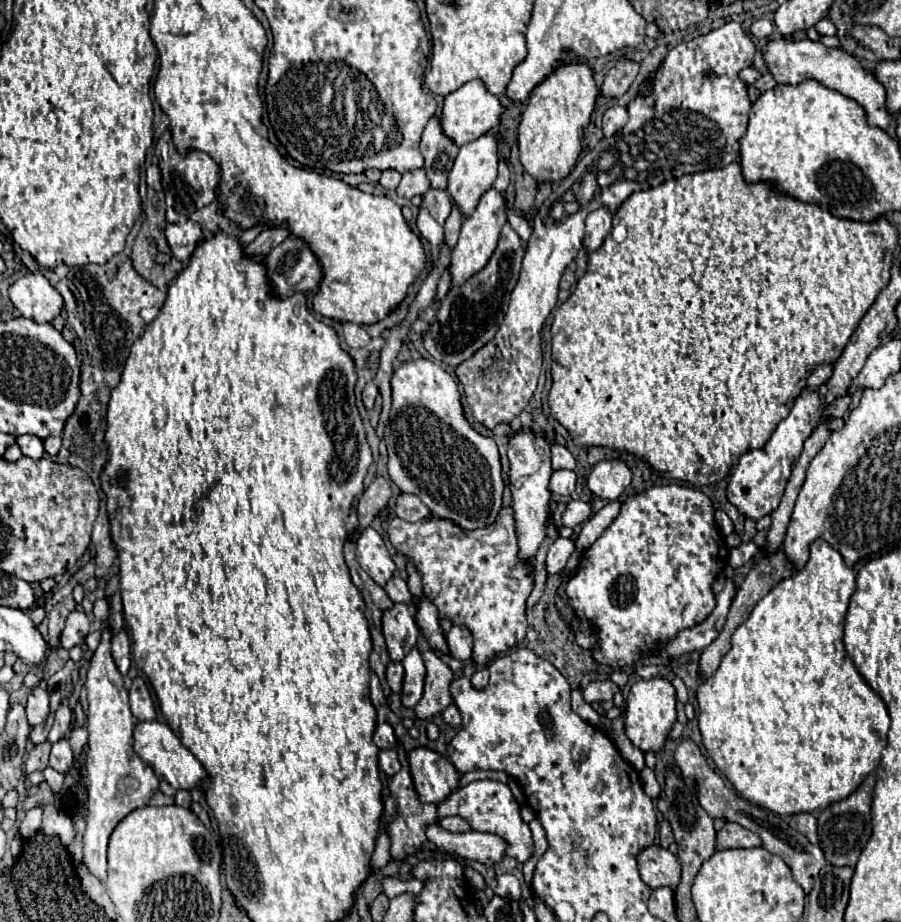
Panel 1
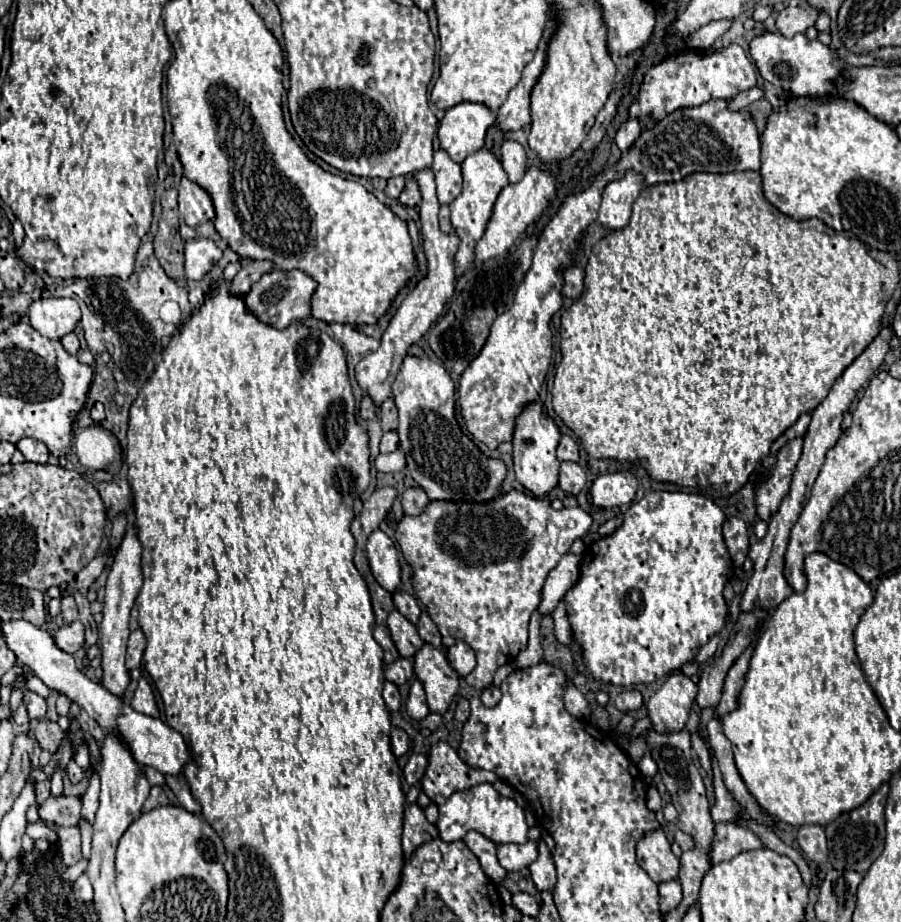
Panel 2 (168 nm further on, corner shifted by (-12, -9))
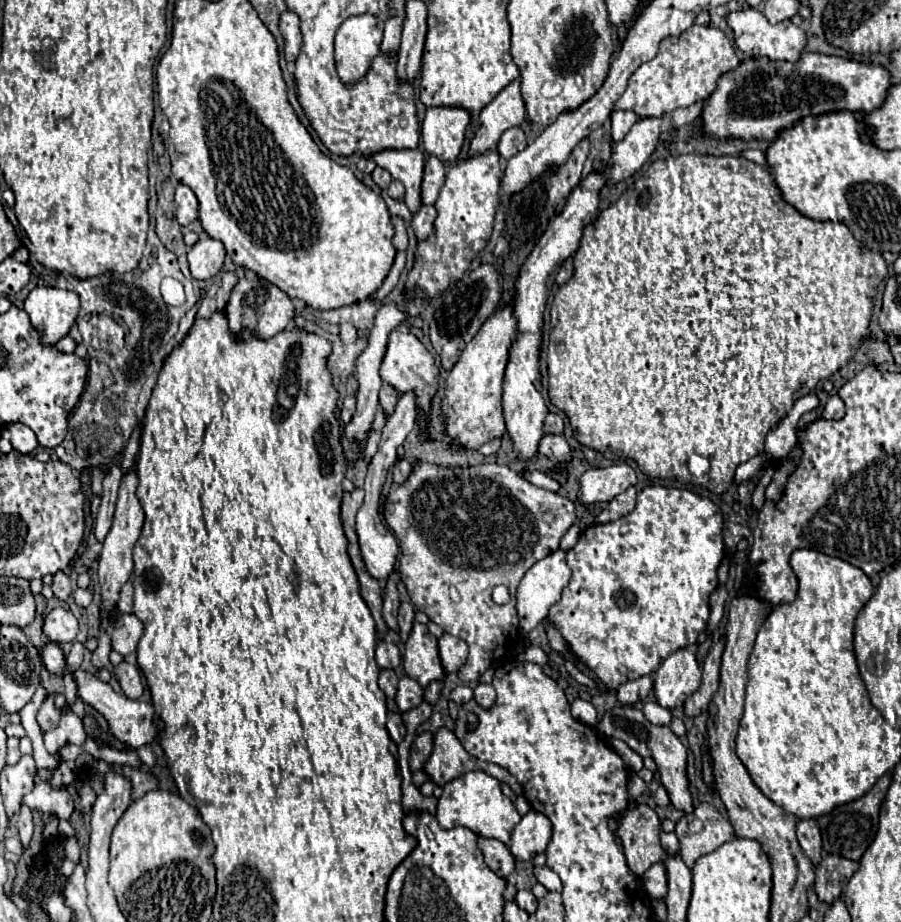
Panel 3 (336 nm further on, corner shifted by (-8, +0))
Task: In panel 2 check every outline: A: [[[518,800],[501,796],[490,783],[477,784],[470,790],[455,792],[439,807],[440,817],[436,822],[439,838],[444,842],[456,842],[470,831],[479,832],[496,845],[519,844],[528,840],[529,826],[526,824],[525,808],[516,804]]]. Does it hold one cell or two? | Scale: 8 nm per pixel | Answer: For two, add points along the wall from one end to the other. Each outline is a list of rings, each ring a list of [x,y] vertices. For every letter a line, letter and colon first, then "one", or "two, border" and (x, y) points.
A: one

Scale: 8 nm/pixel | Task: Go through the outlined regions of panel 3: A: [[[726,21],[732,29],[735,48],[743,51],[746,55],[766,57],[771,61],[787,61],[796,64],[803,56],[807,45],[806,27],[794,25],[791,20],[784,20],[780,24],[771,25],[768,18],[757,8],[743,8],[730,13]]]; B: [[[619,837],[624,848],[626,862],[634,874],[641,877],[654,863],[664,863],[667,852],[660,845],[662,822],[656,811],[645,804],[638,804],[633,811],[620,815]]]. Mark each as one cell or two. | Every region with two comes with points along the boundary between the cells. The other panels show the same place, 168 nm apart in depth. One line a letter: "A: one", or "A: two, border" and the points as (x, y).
A: one
B: one

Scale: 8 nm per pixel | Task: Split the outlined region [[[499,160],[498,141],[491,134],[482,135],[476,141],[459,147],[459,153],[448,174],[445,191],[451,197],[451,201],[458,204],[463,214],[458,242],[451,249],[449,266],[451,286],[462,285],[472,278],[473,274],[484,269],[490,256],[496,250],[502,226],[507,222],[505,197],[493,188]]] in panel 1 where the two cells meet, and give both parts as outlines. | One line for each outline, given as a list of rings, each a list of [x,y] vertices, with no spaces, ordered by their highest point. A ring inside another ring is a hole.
[[[491,134],[482,135],[476,141],[471,141],[459,147],[459,153],[454,160],[454,165],[448,174],[447,189],[451,201],[458,204],[462,211],[463,218],[476,209],[482,195],[493,188],[494,180],[497,177],[499,166],[498,141]]]
[[[490,188],[482,195],[478,206],[469,217],[463,218],[458,242],[451,249],[451,263],[449,266],[451,286],[462,285],[469,278],[472,278],[473,274],[484,269],[484,266],[488,263],[490,256],[496,250],[502,226],[507,222],[505,204],[503,194],[500,194],[494,188]]]

